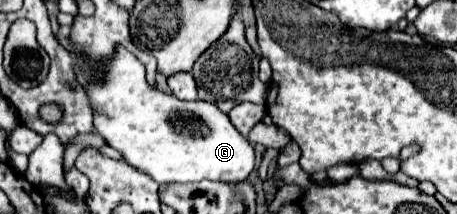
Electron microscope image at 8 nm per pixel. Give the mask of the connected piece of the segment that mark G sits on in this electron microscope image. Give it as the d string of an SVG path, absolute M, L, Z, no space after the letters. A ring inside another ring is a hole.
M116 47L116 55L108 61L110 73L104 73L100 85L82 81L90 107L94 111L94 131L116 149L128 165L150 175L156 183L192 183L192 181L244 181L254 169L254 149L244 135L230 123L228 115L218 111L214 103L182 101L172 93L164 93L146 81L144 65L124 47ZM180 117L196 119L202 135L182 125L174 125Z

